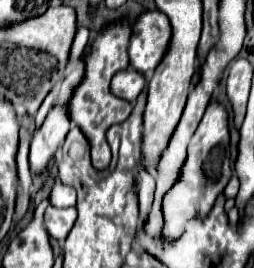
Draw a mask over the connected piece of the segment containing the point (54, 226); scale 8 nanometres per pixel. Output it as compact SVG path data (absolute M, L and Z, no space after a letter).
M48 206L46 214L44 214L44 224L46 230L52 238L56 238L58 242L66 240L68 232L72 230L74 222L76 222L78 210L76 208L56 208L56 206Z

